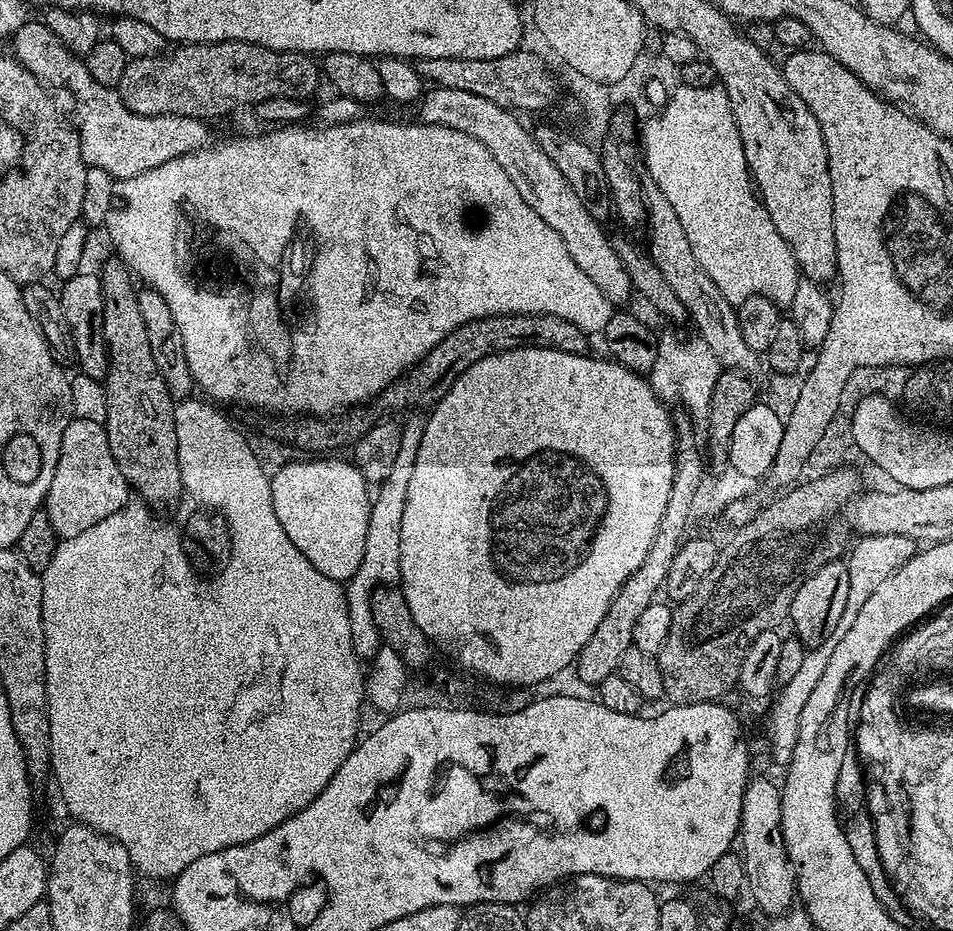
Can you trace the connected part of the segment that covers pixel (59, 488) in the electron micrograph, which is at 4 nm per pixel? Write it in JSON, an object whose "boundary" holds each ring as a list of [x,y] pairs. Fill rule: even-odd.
{"boundary":[[[74,418],[62,434],[62,450],[58,466],[54,470],[54,482],[44,499],[43,511],[49,516],[50,526],[60,528],[60,532],[80,534],[80,528],[96,524],[100,516],[108,516],[112,508],[124,500],[128,484],[120,484],[124,476],[116,476],[118,466],[114,454],[110,454],[110,442],[103,423]]]}

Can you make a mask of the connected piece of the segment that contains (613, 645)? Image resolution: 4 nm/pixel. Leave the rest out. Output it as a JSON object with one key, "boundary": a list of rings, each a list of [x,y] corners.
{"boundary":[[[680,414],[675,417],[674,427],[678,437],[674,482],[670,500],[667,502],[666,511],[659,523],[654,542],[650,544],[650,550],[647,551],[646,558],[643,559],[641,566],[638,566],[638,570],[620,587],[609,610],[606,610],[605,617],[599,622],[597,629],[591,634],[589,642],[582,648],[576,659],[576,671],[578,670],[581,680],[591,686],[598,685],[606,676],[619,669],[622,655],[632,647],[634,625],[638,622],[639,615],[655,601],[656,592],[661,591],[666,575],[670,572],[670,565],[674,562],[674,555],[677,554],[687,537],[686,530],[690,518],[696,512],[700,496],[696,487],[704,480],[706,460],[702,452],[702,457],[700,457],[700,452],[696,449],[696,440],[692,437],[693,421],[687,415]]]}

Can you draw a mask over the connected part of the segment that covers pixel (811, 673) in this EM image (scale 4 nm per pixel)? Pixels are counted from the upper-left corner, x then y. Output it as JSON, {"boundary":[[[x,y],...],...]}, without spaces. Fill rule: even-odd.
{"boundary":[[[902,534],[860,536],[851,545],[846,556],[850,570],[850,595],[846,597],[846,610],[842,610],[842,618],[838,618],[838,626],[834,626],[834,634],[830,634],[830,638],[826,638],[826,642],[822,642],[816,648],[805,651],[804,661],[798,669],[798,674],[794,674],[794,678],[790,678],[790,682],[786,682],[779,689],[780,697],[773,702],[772,713],[768,716],[768,736],[772,739],[772,756],[780,766],[786,766],[792,760],[794,746],[798,742],[798,722],[802,722],[802,710],[806,707],[814,686],[818,686],[822,673],[826,671],[830,654],[834,654],[834,646],[838,646],[846,630],[854,626],[854,621],[858,619],[858,610],[862,610],[862,605],[874,595],[874,590],[878,590],[878,586],[882,586],[882,582],[886,582],[886,578],[890,578],[890,574],[894,574],[911,556],[916,555],[917,551],[917,541]]]}

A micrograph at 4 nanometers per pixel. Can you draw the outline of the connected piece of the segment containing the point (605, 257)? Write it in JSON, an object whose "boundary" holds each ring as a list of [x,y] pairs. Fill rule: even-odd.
{"boundary":[[[433,87],[425,91],[418,101],[420,107],[419,123],[437,124],[454,128],[474,137],[490,154],[502,170],[506,170],[510,182],[518,189],[518,194],[526,201],[526,206],[546,222],[566,242],[566,250],[570,250],[570,258],[598,286],[600,293],[614,306],[624,306],[628,299],[634,296],[630,274],[626,274],[626,266],[622,266],[622,258],[614,250],[609,233],[604,233],[605,225],[596,220],[590,210],[586,210],[586,202],[578,198],[570,182],[558,170],[554,162],[538,146],[531,127],[523,124],[521,117],[511,108],[498,106],[498,102],[489,102],[479,94],[469,94],[467,90],[450,90],[449,88]],[[520,119],[520,120],[519,120]]]}

